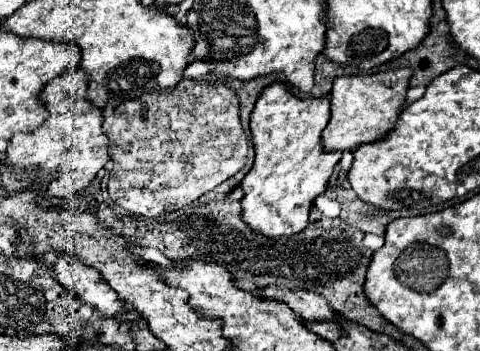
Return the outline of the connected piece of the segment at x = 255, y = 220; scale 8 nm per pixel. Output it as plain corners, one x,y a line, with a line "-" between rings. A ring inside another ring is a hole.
281,82
267,86
249,120
255,162
241,180
241,218
253,232
267,238
293,236
307,226
309,210
319,194
325,192
333,166
341,152
325,152
321,146
321,132
331,118
327,98
299,100

